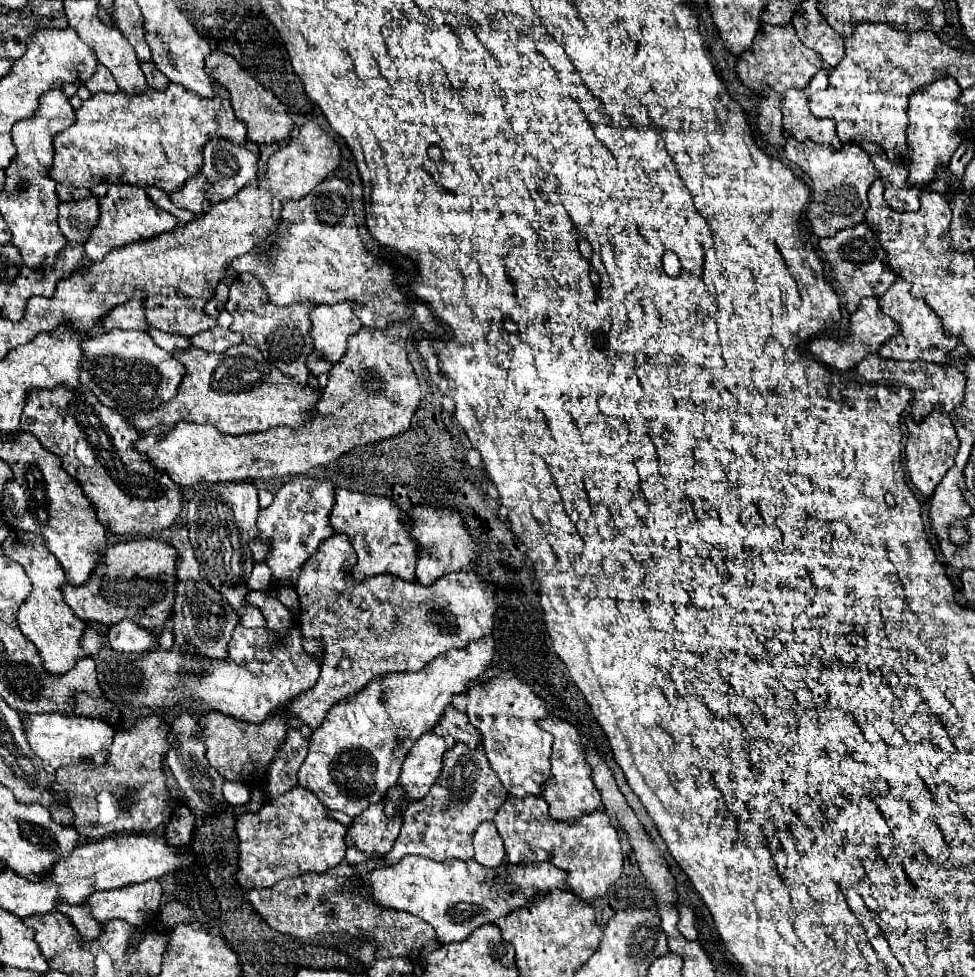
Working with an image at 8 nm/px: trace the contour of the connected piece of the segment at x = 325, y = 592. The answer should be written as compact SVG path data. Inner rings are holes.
M334 534L308 558L296 584L304 638L324 640L318 684L290 704L290 712L294 716L298 712L298 718L312 730L324 722L336 702L358 694L372 678L388 672L420 670L438 654L452 648L460 650L468 642L492 634L494 628L498 608L494 584L474 572L446 574L432 586L404 582L392 574L378 574L356 584L348 572L354 562L356 554L348 538ZM396 616L400 616L398 622L394 622Z

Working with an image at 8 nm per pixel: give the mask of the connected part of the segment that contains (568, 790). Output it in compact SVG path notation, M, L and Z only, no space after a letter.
M546 716L540 722L544 722L542 726L546 728L546 732L550 732L554 736L552 758L550 758L552 782L548 782L548 786L544 786L544 798L550 806L550 816L556 820L570 820L570 818L578 818L586 812L600 810L602 798L592 782L592 770L586 762L586 754L584 754L584 746L580 742L578 730L570 722L560 720L556 716Z

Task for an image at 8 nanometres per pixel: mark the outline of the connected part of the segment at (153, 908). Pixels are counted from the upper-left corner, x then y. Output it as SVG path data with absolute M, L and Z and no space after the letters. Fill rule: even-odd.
M146 880L144 884L130 884L116 890L102 890L88 898L92 914L100 922L114 918L126 920L132 926L142 926L156 918L162 898L162 886L158 880Z

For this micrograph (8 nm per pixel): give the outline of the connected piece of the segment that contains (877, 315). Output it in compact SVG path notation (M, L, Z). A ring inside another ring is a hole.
M862 298L858 310L850 316L850 338L846 336L844 340L838 340L836 346L830 344L830 338L818 338L816 342L808 344L808 352L812 352L814 356L818 356L820 362L824 362L826 366L834 368L834 370L852 370L858 362L864 360L866 354L878 352L878 348L892 336L896 334L896 322L892 322L892 318L888 318L880 306L876 298Z

